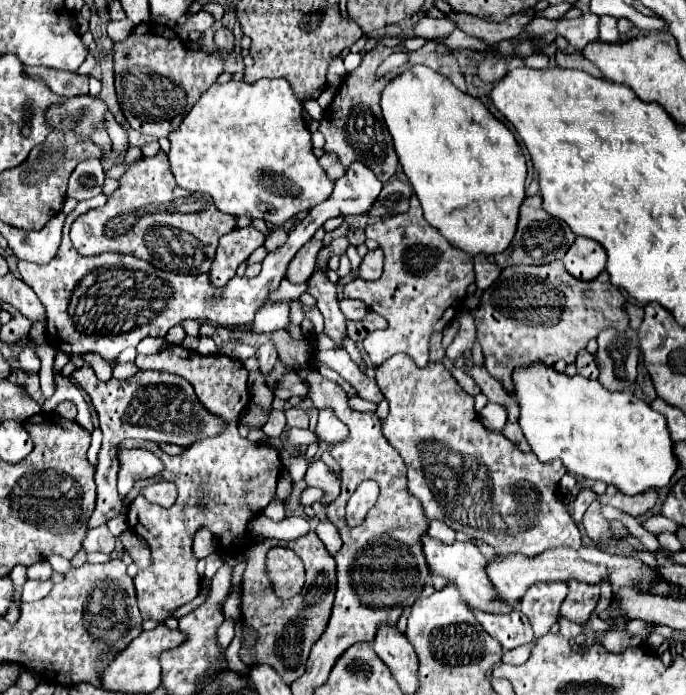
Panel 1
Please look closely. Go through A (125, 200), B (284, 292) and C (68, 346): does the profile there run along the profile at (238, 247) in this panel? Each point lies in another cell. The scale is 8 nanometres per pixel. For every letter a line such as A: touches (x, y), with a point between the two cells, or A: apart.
A: touches (216, 247)
B: apart
C: touches (216, 287)

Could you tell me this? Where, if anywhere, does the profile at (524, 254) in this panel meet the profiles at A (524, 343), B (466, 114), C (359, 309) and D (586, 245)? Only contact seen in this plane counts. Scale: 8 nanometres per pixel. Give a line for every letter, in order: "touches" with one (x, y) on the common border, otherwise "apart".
A: touches (531, 264)
B: touches (515, 228)
C: apart
D: touches (569, 247)

